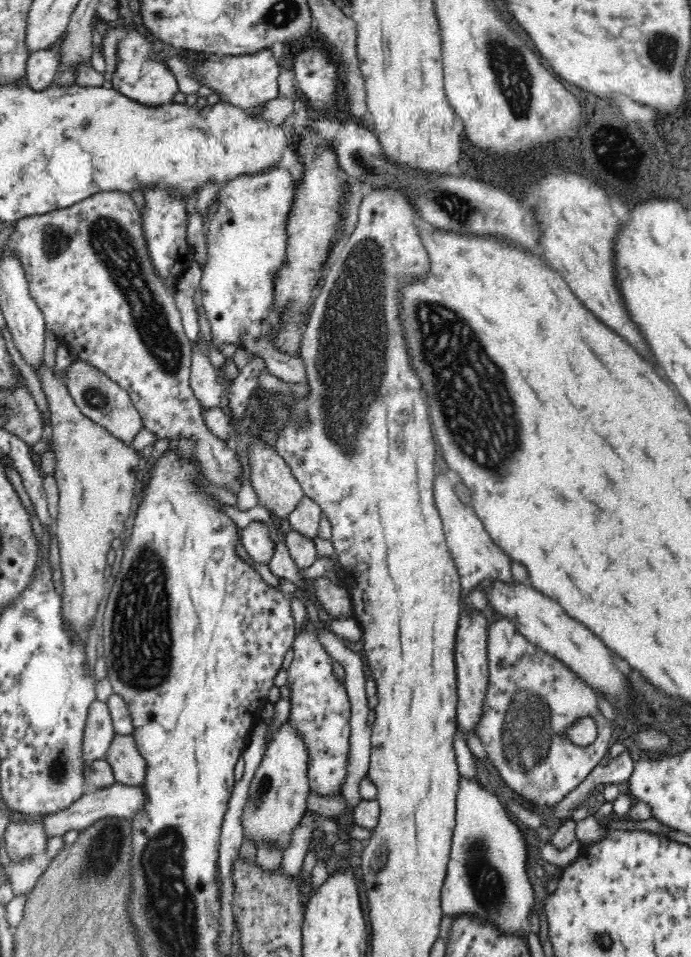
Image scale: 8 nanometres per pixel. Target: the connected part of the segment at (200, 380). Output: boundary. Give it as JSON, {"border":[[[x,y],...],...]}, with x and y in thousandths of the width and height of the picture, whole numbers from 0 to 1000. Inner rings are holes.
{"border":[[[285,362],[279,364],[274,401],[291,424],[318,424],[326,403],[315,400],[310,382]]]}

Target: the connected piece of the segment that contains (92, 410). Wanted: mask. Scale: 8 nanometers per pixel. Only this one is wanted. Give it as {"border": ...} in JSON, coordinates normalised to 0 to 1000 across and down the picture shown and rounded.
{"border":[[[114,374],[113,376],[104,376],[98,385],[96,385],[93,401],[119,433],[133,438],[139,443],[148,444],[153,449],[159,450],[159,454],[164,454],[177,462],[188,465],[191,458],[207,446],[204,435],[185,411],[169,399],[149,391],[148,387],[142,387],[129,378]]]}

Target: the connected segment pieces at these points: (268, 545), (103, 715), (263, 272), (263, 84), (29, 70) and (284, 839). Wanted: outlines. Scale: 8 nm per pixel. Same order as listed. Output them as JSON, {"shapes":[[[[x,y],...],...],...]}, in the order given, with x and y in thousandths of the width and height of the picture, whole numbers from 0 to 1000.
{"shapes":[[[[365,544],[357,552],[349,554],[350,571],[359,581],[373,589],[386,589],[397,579],[389,552],[376,544]]],[[[142,730],[130,736],[119,777],[119,794],[123,804],[130,803],[142,793],[151,793],[162,773],[165,760],[156,744],[156,737]]],[[[399,176],[378,183],[350,182],[317,199],[314,216],[300,242],[300,273],[292,284],[294,319],[307,340],[308,359],[315,366],[327,359],[344,358],[347,351],[359,350],[365,336],[388,333],[397,322],[398,289],[414,269],[414,226],[425,209],[425,186],[415,177]]],[[[392,49],[376,50],[373,54],[365,56],[344,56],[344,59],[311,59],[297,57],[295,63],[287,63],[281,70],[274,72],[275,79],[287,87],[288,90],[300,90],[307,94],[307,104],[318,108],[330,108],[339,110],[350,116],[356,116],[362,122],[379,122],[378,117],[386,107],[395,106],[404,99],[404,83],[405,70],[402,61],[395,57]]],[[[74,51],[58,52],[38,63],[36,86],[52,96],[62,95],[77,88],[84,75],[84,60]]],[[[411,755],[391,774],[375,803],[359,820],[357,840],[352,845],[350,876],[366,879],[368,884],[379,881],[389,886],[411,890],[421,881],[423,870],[433,864],[436,857],[446,848],[443,834],[446,821],[444,801],[447,787],[438,770],[420,758]]]]}

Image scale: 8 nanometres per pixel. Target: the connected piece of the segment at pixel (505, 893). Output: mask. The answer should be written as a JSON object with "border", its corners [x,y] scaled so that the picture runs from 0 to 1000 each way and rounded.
{"border":[[[669,813],[660,836],[661,848],[658,864],[653,880],[651,899],[647,913],[637,930],[637,945],[641,955],[651,958],[663,955],[682,955],[683,957],[702,957],[728,974],[748,974],[763,980],[767,973],[764,969],[764,953],[773,949],[773,932],[767,917],[761,913],[761,899],[764,899],[764,882],[761,874],[753,869],[747,861],[732,851],[729,842],[712,828],[699,822],[692,815]]]}

